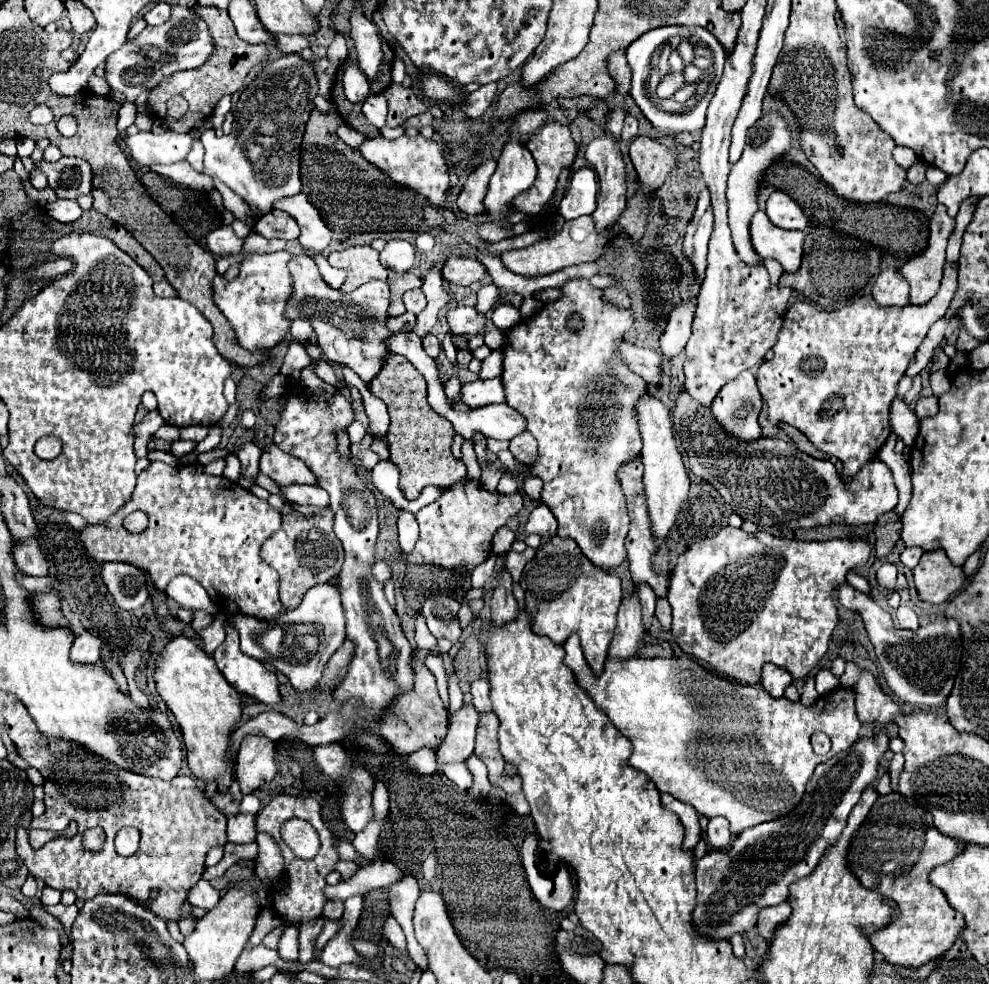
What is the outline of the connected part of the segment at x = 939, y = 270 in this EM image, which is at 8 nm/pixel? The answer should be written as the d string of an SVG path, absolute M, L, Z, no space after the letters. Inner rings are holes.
M937 204L929 224L929 246L923 254L907 260L899 270L899 274L903 276L903 280L907 280L911 288L911 304L925 304L937 294L943 276L945 248L953 228L955 220L947 216L943 204Z

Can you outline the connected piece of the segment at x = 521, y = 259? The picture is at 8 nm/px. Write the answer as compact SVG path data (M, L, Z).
M579 216L577 220L567 220L563 224L563 230L559 234L555 234L549 240L541 240L533 246L521 248L521 250L509 250L501 254L501 260L505 264L505 268L509 268L515 274L523 274L523 276L543 276L543 274L551 274L557 270L563 270L567 266L573 264L581 264L581 262L593 262L603 254L605 248L605 236L595 232L595 224L591 216Z

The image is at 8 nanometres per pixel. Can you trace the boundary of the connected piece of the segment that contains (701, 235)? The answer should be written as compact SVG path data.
M705 186L699 194L697 200L697 210L693 220L687 226L685 240L683 240L683 250L689 256L689 260L695 264L695 284L691 288L691 296L697 296L699 286L705 276L705 266L707 266L707 242L713 232L713 206L709 200L709 188Z

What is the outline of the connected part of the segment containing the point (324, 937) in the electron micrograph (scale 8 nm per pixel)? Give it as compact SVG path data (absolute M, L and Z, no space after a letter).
M324 919L324 926L322 932L316 940L316 950L314 960L318 960L321 956L324 945L338 932L340 928L340 919L330 920Z

